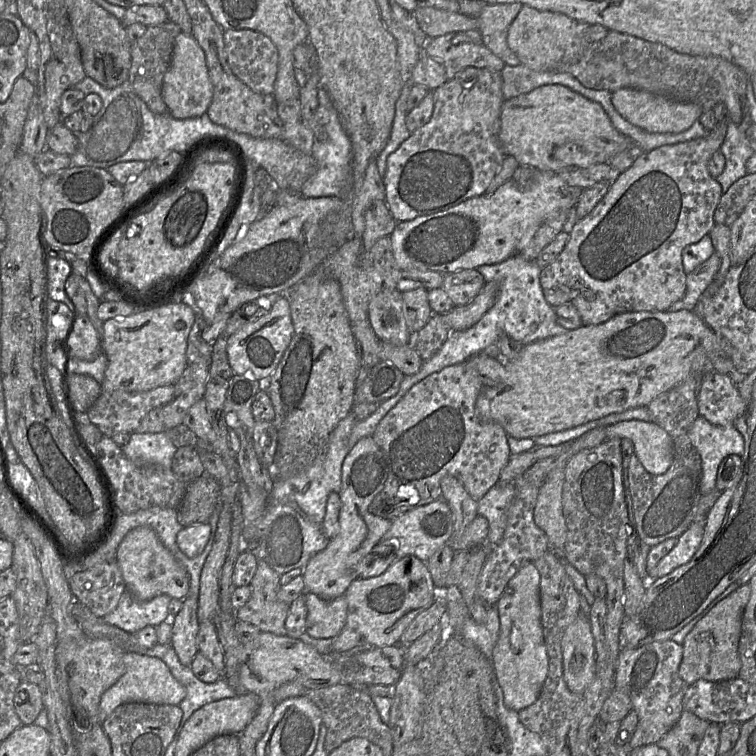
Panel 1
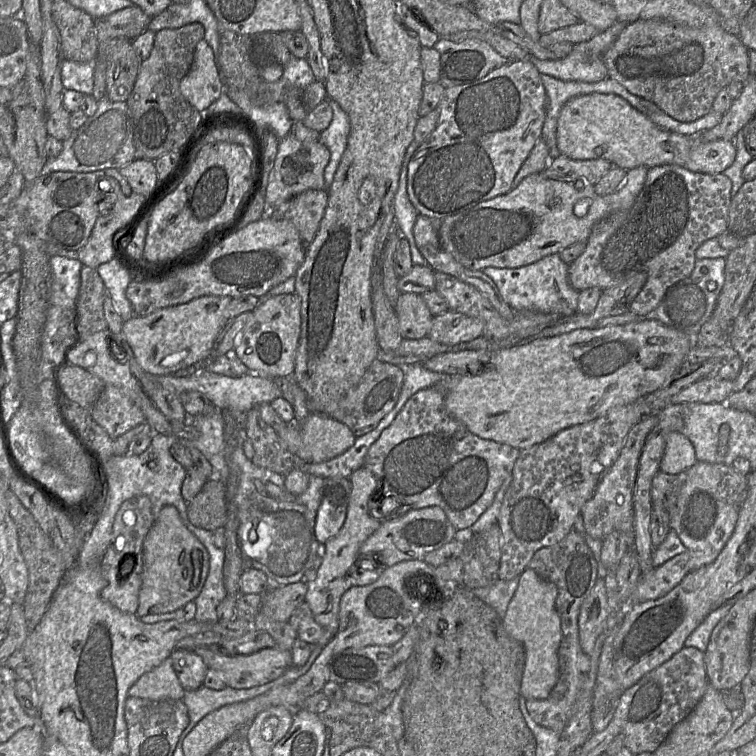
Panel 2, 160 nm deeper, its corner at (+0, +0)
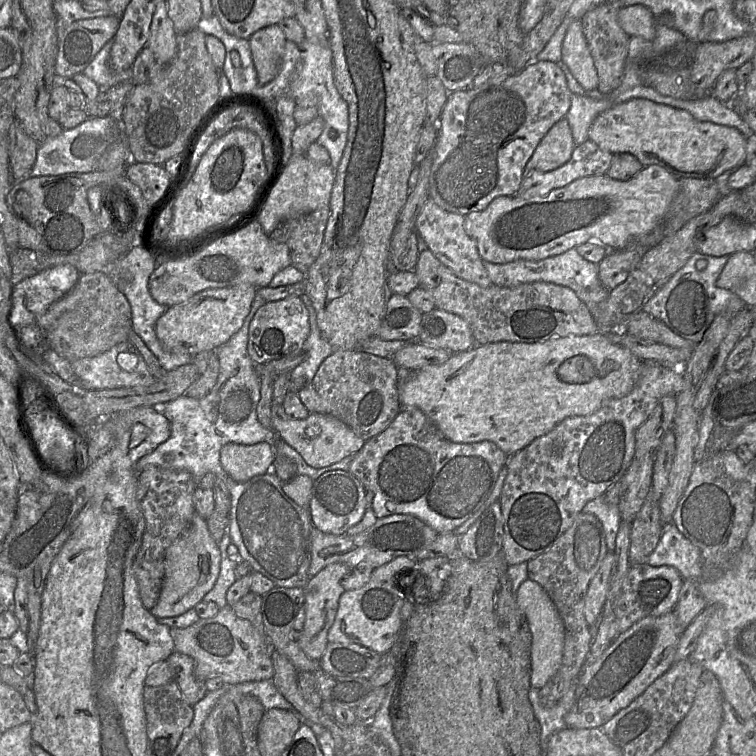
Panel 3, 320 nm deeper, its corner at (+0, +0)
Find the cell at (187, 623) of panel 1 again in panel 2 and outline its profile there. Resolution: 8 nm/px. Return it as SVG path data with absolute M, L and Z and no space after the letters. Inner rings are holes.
M176 649L169 657L184 690L196 690L203 685L208 667L199 655L188 650Z

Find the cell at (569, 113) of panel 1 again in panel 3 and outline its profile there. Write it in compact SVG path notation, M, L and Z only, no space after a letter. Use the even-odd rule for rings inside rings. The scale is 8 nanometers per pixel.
M630 99L598 114L589 128L588 139L611 154L629 153L636 157L641 165L658 165L677 178L716 180L725 171L746 164L747 138L736 128L698 121L684 110L646 99Z

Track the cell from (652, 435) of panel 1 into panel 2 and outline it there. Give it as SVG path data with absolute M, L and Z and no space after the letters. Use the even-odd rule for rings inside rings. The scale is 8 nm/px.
M671 431L666 435L666 444L660 462L660 470L668 474L679 474L696 463L696 453L690 440L682 433Z

